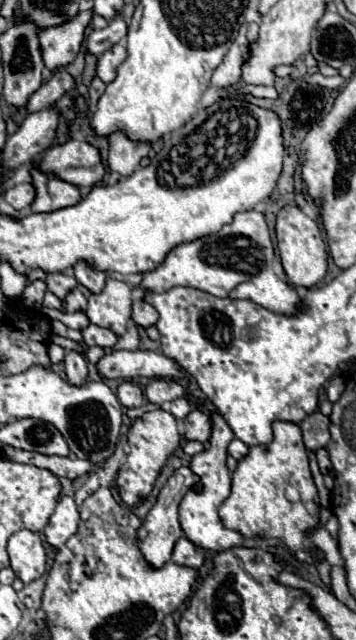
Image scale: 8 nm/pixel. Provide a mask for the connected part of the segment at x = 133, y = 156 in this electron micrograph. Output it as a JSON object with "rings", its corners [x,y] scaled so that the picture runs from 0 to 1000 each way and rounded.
{"rings":[[[315,208],[303,220],[309,220],[303,264],[331,273],[371,273],[393,252],[421,236],[421,223],[365,220],[348,208]]]}

